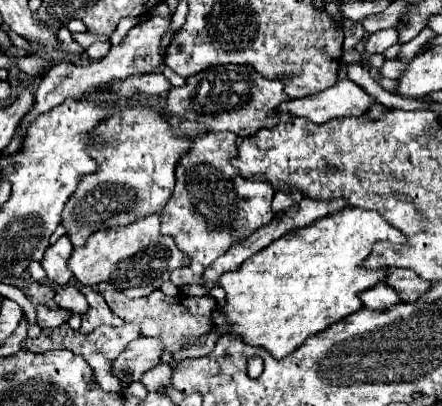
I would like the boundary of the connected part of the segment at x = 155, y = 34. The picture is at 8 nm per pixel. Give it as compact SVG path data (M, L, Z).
M150 16L142 24L134 26L126 34L126 38L118 46L114 46L108 52L108 56L104 56L100 62L94 62L90 66L74 66L74 64L66 64L66 62L54 64L38 86L36 106L30 114L24 116L22 130L26 132L28 122L32 122L36 116L40 116L44 112L50 112L54 106L60 106L66 98L80 98L82 94L98 90L100 86L104 86L112 80L122 80L128 76L138 76L138 74L148 74L148 72L160 72L160 64L164 64L162 56L158 54L160 52L160 38L164 36L164 32L168 28L170 28L170 20L160 18L160 16Z

